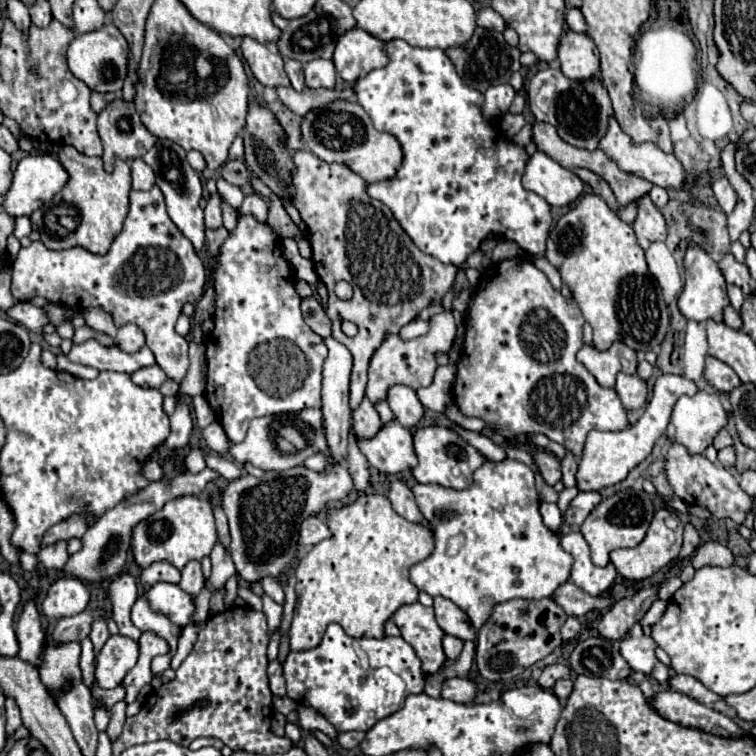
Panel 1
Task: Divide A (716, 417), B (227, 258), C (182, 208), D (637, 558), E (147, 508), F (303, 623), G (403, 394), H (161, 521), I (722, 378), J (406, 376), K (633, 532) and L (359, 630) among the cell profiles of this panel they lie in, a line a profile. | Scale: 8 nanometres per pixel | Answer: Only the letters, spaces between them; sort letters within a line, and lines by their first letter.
A
B
C
D
E
F L
G
H
I
J
K

